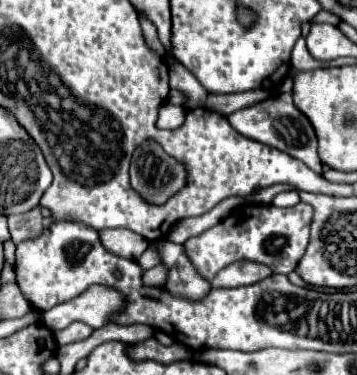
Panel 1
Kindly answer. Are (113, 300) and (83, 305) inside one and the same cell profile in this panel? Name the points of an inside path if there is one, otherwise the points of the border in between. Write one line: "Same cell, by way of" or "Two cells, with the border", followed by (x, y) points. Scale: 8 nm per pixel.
Same cell, by way of (83, 304)

